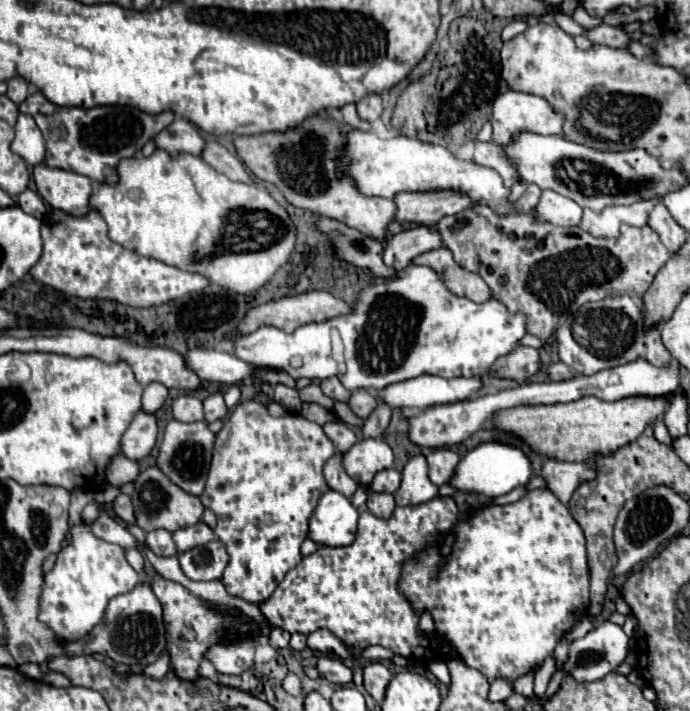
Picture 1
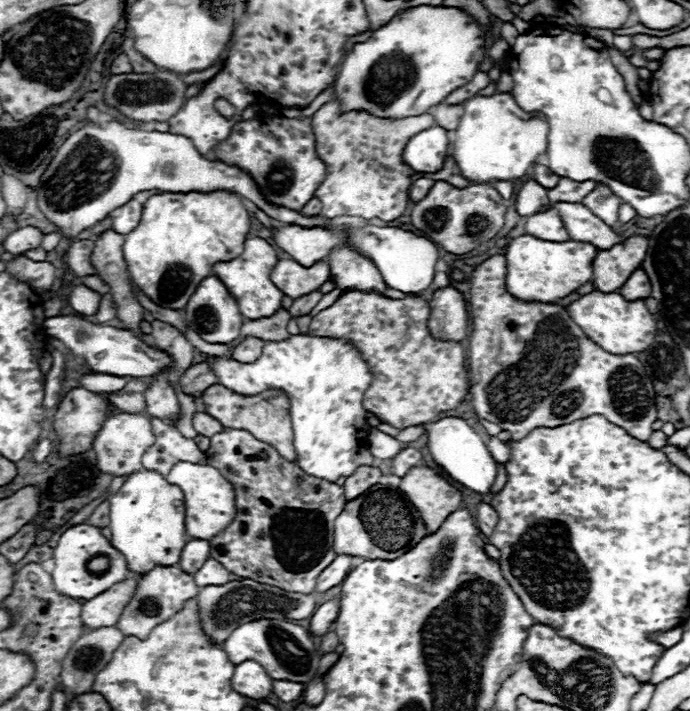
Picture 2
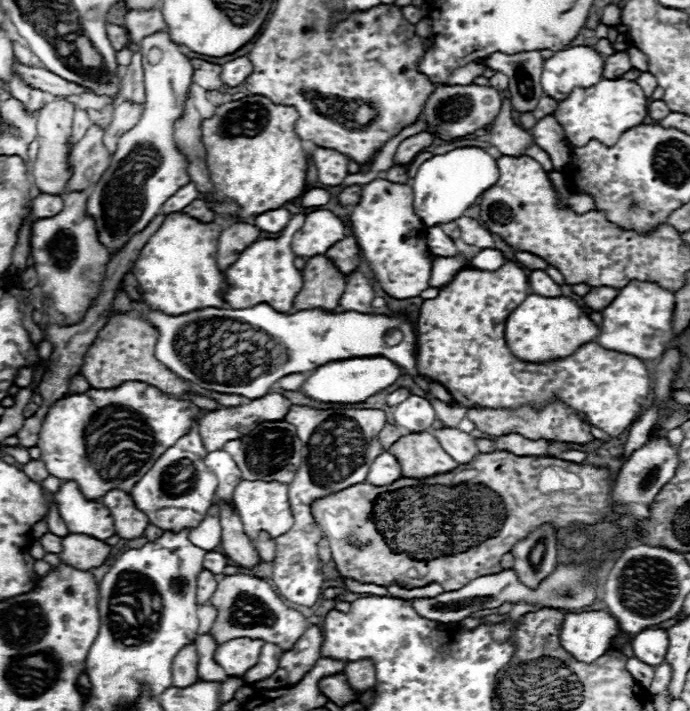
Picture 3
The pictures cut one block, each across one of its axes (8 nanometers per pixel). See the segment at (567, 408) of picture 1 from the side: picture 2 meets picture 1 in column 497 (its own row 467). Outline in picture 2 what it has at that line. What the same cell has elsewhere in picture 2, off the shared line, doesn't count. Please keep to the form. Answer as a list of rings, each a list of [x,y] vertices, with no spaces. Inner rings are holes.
[[[416,466],[416,470],[410,470],[402,478],[400,490],[418,510],[428,534],[434,534],[446,518],[460,508],[462,502],[462,494],[426,466]]]

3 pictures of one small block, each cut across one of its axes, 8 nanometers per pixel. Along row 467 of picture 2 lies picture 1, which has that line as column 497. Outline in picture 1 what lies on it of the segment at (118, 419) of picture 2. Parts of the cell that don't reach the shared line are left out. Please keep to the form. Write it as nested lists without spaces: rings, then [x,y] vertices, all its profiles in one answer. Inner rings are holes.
[[[508,90],[502,96],[498,96],[498,100],[494,100],[490,124],[492,124],[494,142],[502,146],[514,142],[518,132],[534,132],[540,136],[552,136],[562,132],[562,116],[556,114],[546,100],[532,94],[524,94],[524,92],[514,92],[514,90]]]

